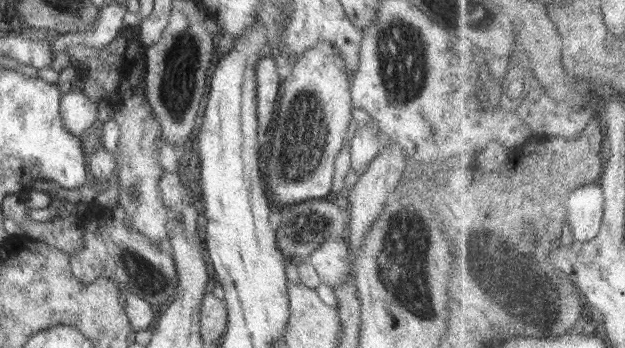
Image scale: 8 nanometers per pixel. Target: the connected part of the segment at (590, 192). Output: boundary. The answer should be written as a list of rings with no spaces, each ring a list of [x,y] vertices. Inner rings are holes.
[[[600,183],[581,187],[569,201],[569,221],[575,227],[577,241],[599,237],[606,216],[606,193]]]

